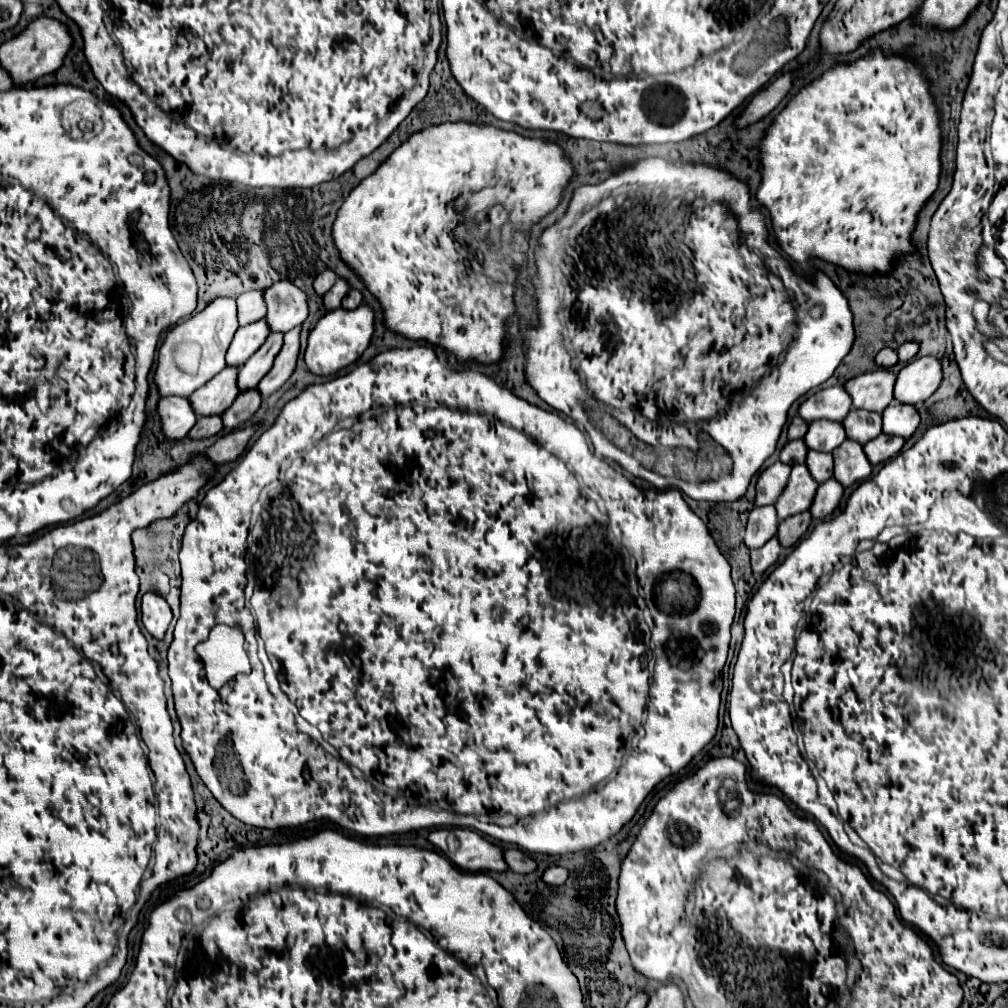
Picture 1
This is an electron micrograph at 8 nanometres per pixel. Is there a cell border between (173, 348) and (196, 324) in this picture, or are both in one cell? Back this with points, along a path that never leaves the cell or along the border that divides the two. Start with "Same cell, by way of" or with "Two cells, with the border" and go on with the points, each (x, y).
Same cell, by way of (186, 339)

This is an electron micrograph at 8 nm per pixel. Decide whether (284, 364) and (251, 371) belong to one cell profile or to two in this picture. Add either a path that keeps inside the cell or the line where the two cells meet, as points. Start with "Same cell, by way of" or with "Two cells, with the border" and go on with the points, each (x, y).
Two cells, with the border (257, 387), (260, 380), (272, 369), (273, 361), (276, 359), (277, 353), (280, 353), (281, 345), (284, 345), (284, 333)

